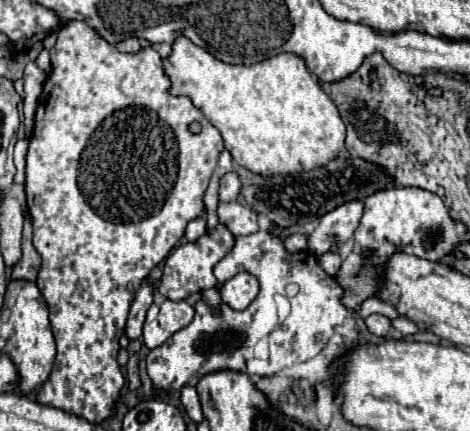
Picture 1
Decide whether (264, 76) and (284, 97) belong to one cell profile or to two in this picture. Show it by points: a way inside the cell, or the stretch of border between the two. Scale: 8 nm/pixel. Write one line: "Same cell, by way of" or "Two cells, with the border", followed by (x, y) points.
Same cell, by way of (274, 85)

